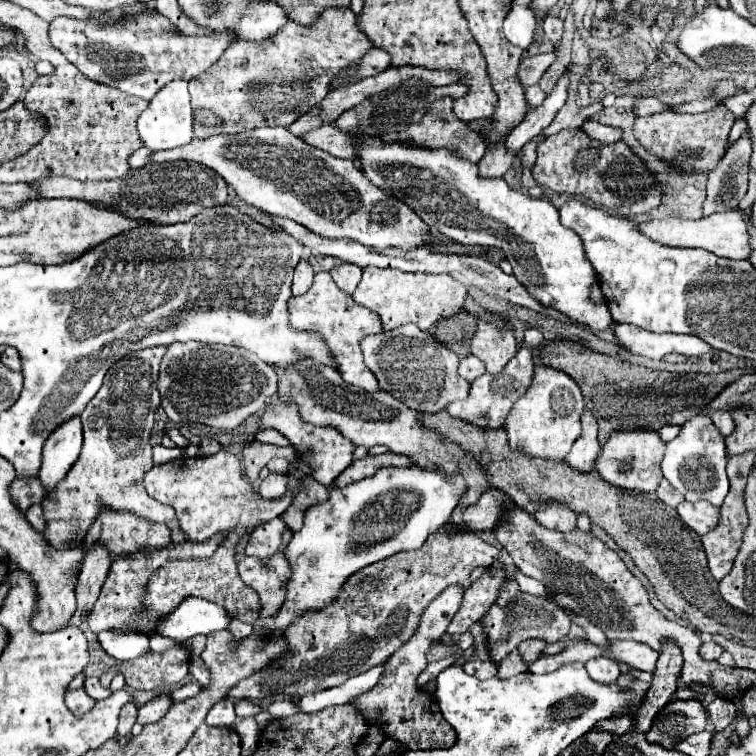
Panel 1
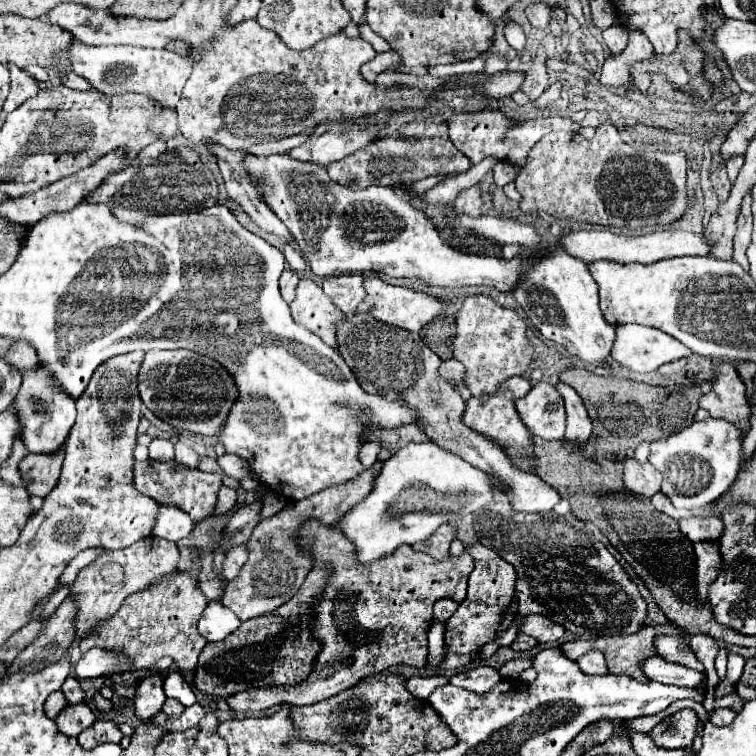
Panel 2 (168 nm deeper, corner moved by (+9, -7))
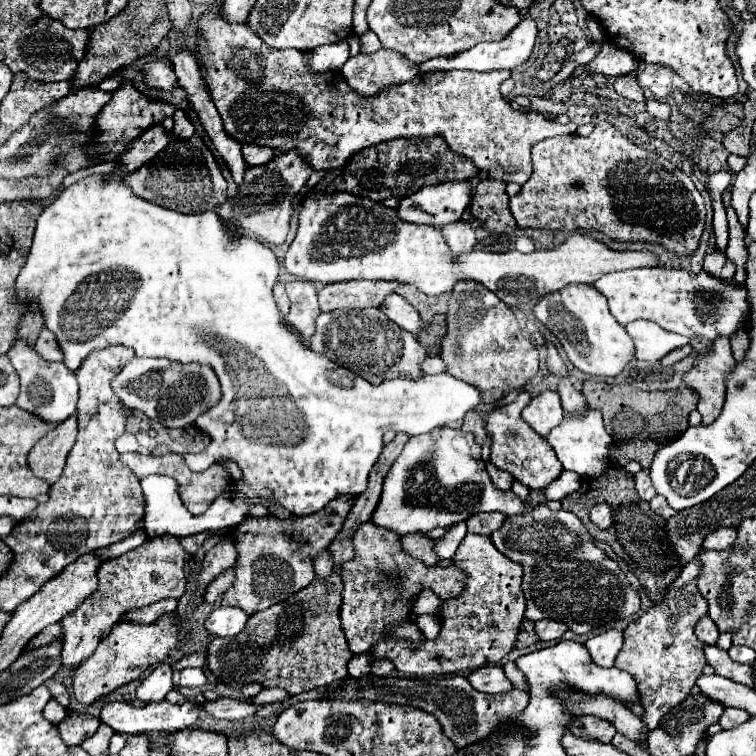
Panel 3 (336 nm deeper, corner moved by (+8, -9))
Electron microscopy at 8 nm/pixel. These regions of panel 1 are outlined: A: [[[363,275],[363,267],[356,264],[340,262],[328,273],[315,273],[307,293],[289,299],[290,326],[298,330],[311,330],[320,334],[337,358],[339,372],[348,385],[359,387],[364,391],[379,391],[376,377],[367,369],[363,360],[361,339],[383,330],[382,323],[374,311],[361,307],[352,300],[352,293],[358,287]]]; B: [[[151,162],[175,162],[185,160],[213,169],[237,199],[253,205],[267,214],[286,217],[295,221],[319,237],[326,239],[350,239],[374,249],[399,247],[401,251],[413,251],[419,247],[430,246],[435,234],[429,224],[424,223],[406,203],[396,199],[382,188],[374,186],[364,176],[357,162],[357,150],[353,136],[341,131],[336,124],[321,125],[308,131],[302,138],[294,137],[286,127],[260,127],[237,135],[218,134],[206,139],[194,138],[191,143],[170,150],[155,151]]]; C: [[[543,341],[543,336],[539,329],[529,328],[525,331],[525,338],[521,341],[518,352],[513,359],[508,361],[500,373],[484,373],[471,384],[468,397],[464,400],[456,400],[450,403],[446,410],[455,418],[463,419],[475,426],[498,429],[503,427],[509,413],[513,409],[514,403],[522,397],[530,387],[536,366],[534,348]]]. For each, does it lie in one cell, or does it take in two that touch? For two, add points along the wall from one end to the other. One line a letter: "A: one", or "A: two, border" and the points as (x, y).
A: two, border (329, 271), (331, 279), (351, 296)
B: two, border (301, 139), (336, 157), (356, 162)
C: one

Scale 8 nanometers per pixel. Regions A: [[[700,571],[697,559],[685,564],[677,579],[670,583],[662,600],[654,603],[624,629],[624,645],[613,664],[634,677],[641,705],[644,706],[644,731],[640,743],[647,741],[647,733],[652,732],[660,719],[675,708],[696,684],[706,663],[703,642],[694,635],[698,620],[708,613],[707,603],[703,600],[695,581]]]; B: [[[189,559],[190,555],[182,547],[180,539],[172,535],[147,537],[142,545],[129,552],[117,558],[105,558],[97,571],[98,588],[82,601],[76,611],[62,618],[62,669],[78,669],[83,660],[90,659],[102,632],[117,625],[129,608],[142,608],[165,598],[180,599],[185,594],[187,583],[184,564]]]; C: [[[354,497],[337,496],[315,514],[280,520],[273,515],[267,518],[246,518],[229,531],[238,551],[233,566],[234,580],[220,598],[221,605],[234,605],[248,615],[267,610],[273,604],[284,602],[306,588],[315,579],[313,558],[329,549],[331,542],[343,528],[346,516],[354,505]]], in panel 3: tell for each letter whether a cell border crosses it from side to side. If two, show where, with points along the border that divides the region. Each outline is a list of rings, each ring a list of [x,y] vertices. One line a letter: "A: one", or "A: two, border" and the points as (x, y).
A: one
B: one
C: one

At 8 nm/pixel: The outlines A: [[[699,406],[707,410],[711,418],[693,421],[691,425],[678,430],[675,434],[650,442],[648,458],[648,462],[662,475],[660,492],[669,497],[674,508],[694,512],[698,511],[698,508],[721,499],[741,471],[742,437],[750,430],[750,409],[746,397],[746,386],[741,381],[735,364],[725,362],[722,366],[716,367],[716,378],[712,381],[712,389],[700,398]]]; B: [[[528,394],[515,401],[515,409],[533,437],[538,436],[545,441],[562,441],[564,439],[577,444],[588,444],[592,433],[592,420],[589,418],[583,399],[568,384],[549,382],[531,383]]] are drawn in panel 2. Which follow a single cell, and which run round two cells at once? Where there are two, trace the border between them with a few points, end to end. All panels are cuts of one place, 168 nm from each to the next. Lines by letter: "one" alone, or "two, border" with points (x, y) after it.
A: two, border (711, 418), (730, 421), (743, 435)
B: two, border (556, 385), (555, 387), (563, 400), (565, 408), (565, 438)

